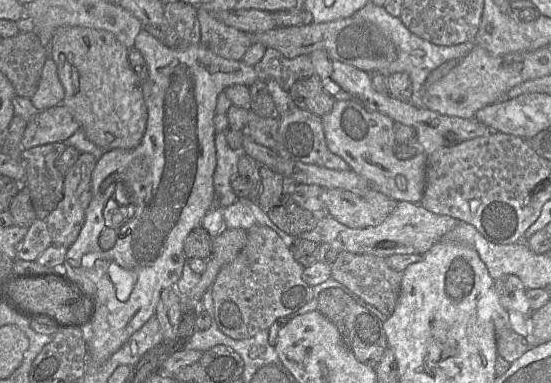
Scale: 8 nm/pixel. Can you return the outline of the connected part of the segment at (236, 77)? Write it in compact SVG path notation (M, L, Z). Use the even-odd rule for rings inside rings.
M144 28L136 36L134 47L148 65L148 77L142 83L147 108L145 133L136 148L112 149L97 160L91 178L92 199L85 211L84 224L77 240L68 248L62 265L67 275L79 282L92 299L90 315L82 328L88 359L97 363L107 361L156 313L163 290L176 288L187 260L184 240L190 231L201 226L215 201L216 133L213 119L218 95L229 86L249 87L259 79L254 68L242 60L225 59L201 44L170 48ZM120 184L126 186L126 192L124 202L118 203L125 203L125 207L116 225L117 201L112 197Z

